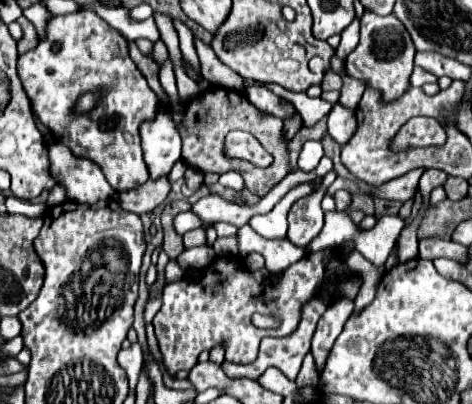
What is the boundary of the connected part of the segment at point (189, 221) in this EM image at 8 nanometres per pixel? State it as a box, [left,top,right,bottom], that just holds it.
[173,210,200,236]

